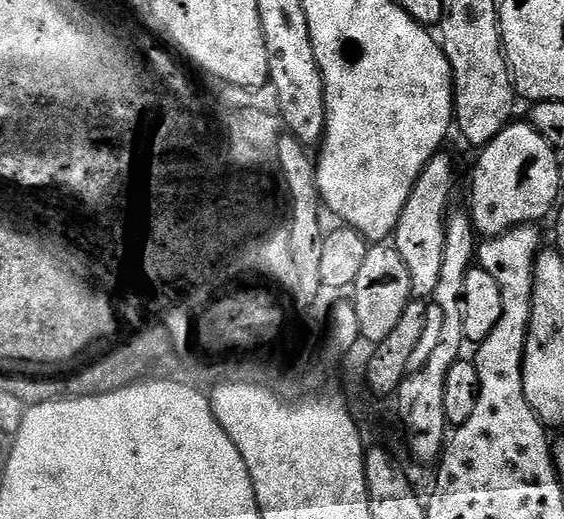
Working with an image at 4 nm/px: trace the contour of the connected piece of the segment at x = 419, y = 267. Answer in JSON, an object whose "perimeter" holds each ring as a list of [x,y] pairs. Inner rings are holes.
{"perimeter":[[[441,151],[432,158],[432,162],[422,171],[422,175],[418,175],[410,191],[410,199],[406,199],[406,207],[402,207],[402,215],[396,224],[394,244],[398,255],[402,255],[406,268],[410,270],[413,298],[431,298],[438,287],[446,247],[444,222],[448,220],[450,206],[453,204],[452,192],[455,189],[456,161],[447,151]]]}

